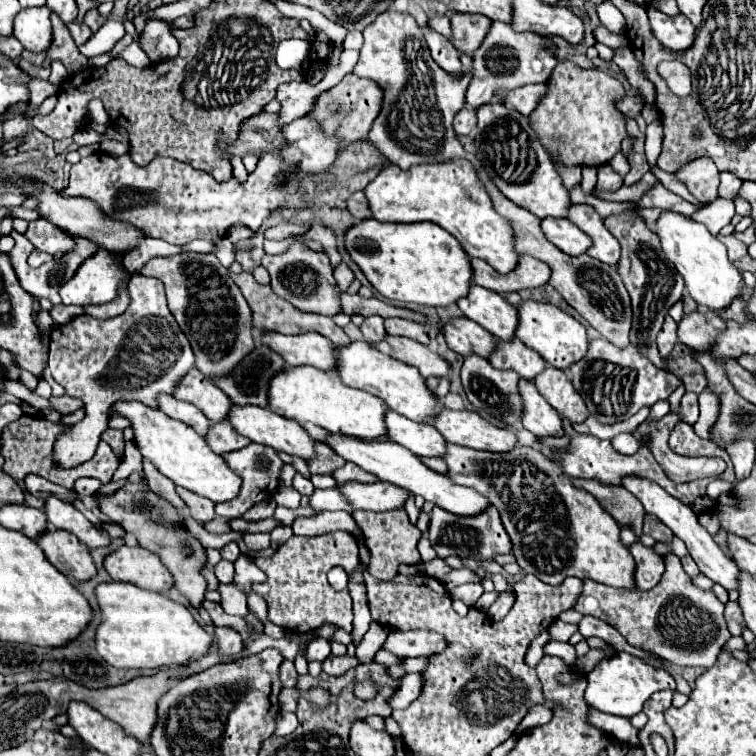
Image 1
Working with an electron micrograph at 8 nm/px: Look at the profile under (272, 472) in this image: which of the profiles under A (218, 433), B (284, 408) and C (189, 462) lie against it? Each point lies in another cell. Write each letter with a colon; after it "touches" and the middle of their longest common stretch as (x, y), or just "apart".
A: touches (237, 449)
B: apart
C: touches (236, 475)

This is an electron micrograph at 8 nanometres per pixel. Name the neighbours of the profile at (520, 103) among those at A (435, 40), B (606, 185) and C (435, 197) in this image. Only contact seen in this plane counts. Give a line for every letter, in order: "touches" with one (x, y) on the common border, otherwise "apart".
A: apart
B: apart
C: apart

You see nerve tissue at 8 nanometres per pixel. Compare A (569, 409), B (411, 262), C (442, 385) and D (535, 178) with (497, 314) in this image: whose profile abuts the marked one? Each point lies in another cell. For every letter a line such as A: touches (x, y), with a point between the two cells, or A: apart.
A: apart
B: touches (464, 294)
C: apart
D: apart

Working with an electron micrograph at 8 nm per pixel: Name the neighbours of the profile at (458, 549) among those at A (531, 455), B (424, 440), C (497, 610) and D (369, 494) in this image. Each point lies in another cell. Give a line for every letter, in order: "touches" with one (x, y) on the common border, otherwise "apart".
A: touches (503, 525)
B: apart
C: apart
D: apart

